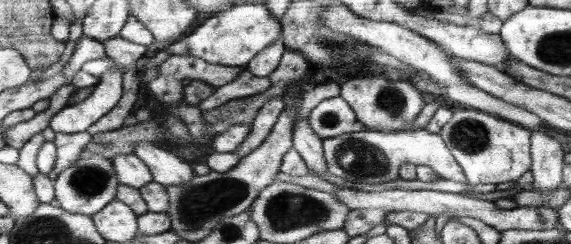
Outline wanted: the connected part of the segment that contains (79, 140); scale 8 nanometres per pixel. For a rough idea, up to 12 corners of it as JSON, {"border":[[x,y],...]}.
{"border":[[90,131],[57,133],[58,162],[50,174],[57,181],[84,158]]}

